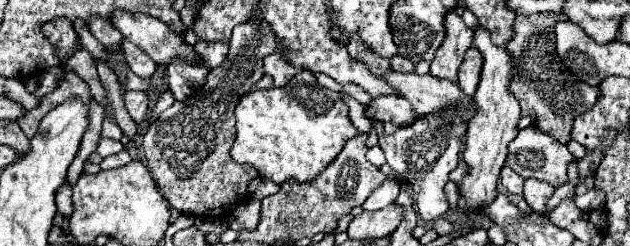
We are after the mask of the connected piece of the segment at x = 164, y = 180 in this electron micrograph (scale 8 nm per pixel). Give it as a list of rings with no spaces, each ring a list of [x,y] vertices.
[[[260,18],[238,24],[230,38],[230,52],[222,66],[208,72],[204,86],[186,100],[174,104],[148,126],[144,134],[146,166],[160,194],[172,208],[190,216],[224,216],[248,196],[248,182],[258,176],[250,165],[232,162],[230,146],[236,134],[234,106],[238,96],[250,90],[264,74],[262,60],[276,52],[276,40],[270,26]]]

